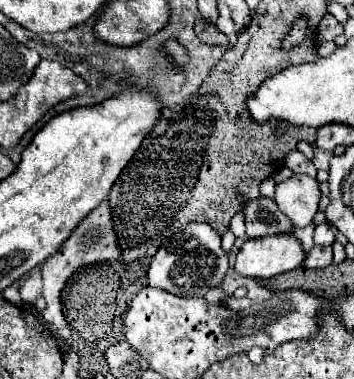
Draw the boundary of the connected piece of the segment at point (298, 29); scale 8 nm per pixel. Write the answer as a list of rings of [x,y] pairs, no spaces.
[[[299,18],[295,24],[293,24],[293,28],[291,28],[291,32],[287,34],[287,38],[283,40],[283,48],[285,50],[291,50],[295,44],[301,44],[303,40],[305,40],[305,36],[307,36],[307,22],[303,20],[303,18]]]

